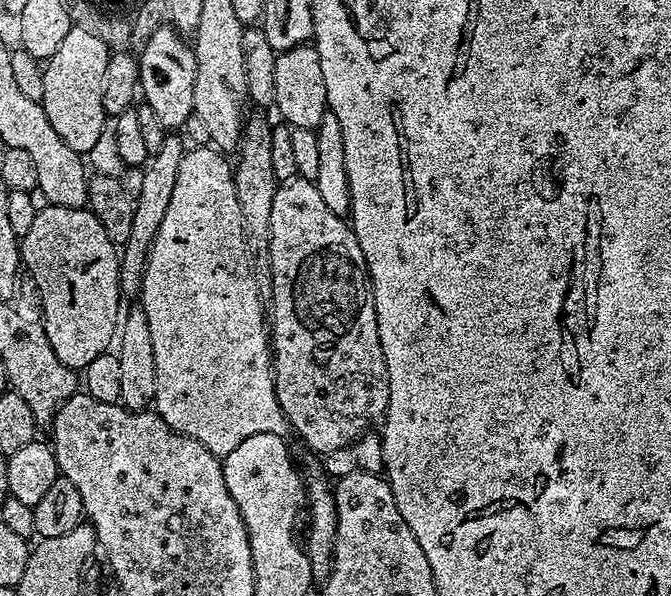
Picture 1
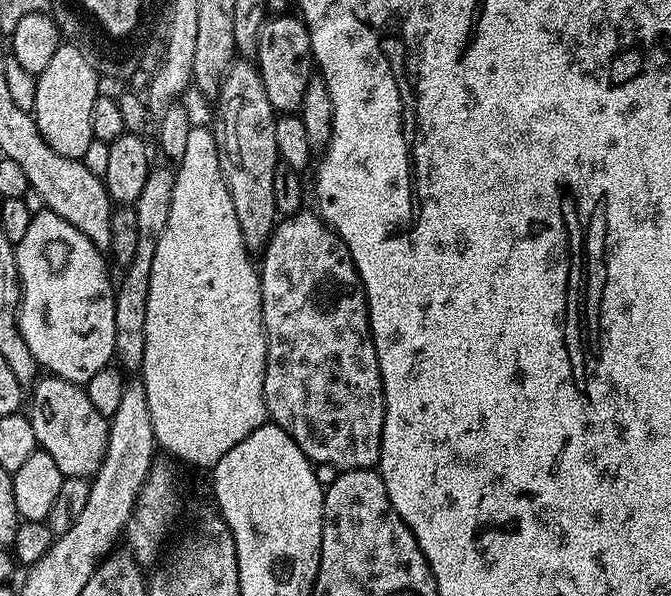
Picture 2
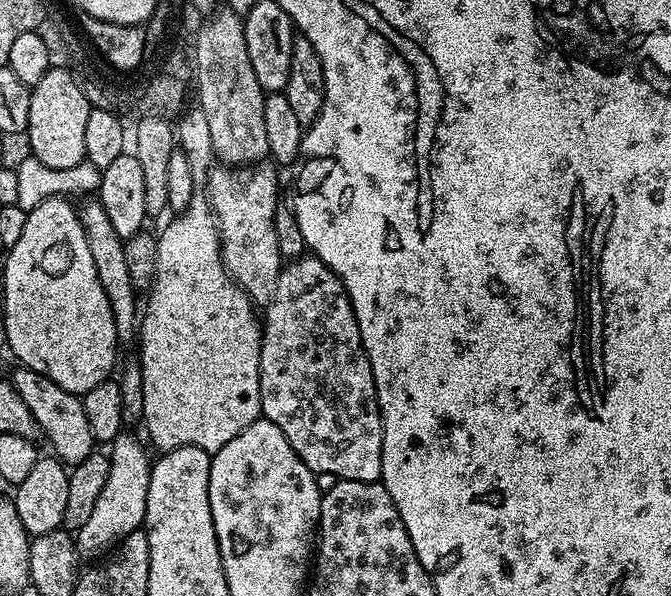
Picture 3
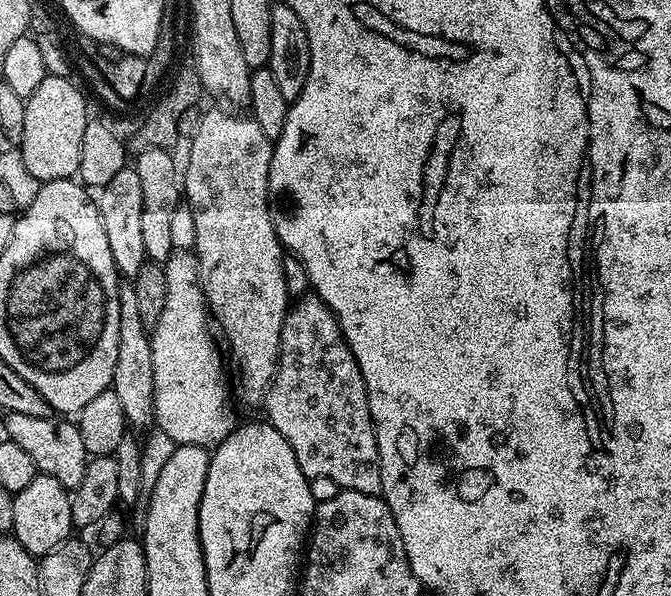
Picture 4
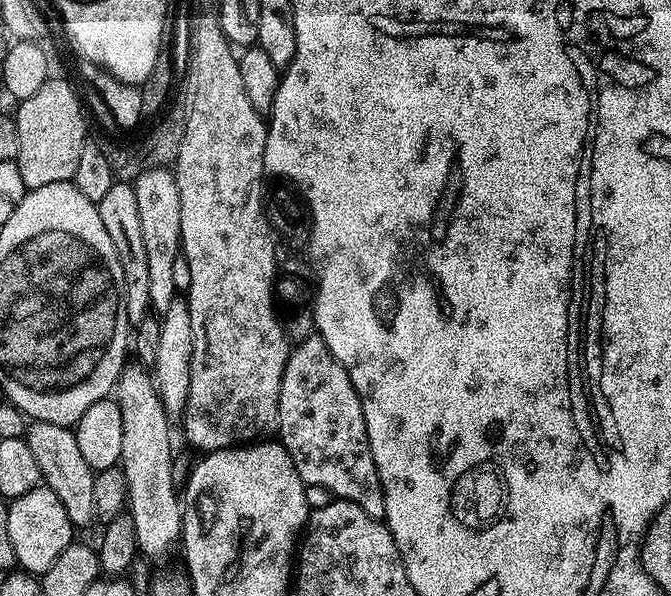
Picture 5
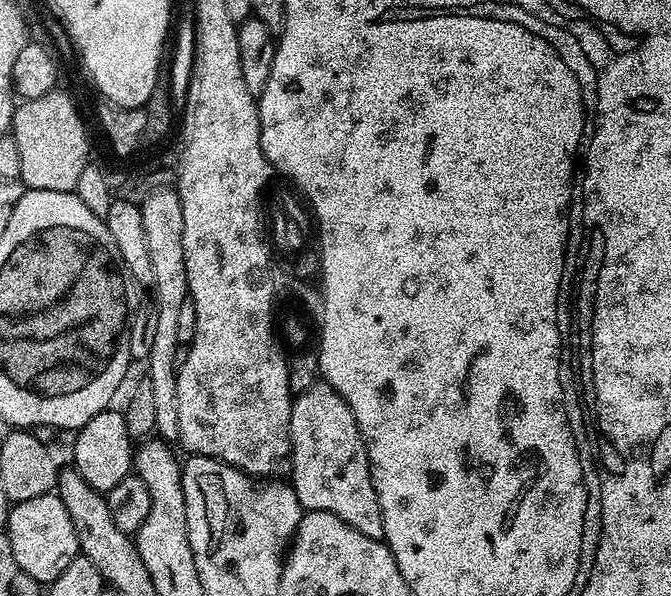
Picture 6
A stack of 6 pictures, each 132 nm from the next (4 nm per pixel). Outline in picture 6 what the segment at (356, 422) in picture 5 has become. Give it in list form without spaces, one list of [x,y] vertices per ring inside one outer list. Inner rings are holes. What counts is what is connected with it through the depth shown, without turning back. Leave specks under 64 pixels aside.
[[[323,382],[312,384],[293,399],[290,442],[292,443],[290,483],[296,492],[301,509],[309,512],[329,512],[342,518],[342,522],[354,526],[354,530],[366,534],[366,538],[384,540],[382,506],[372,485],[372,467],[368,461],[368,451],[360,427],[354,418],[354,410],[350,410],[347,402],[329,384]]]

